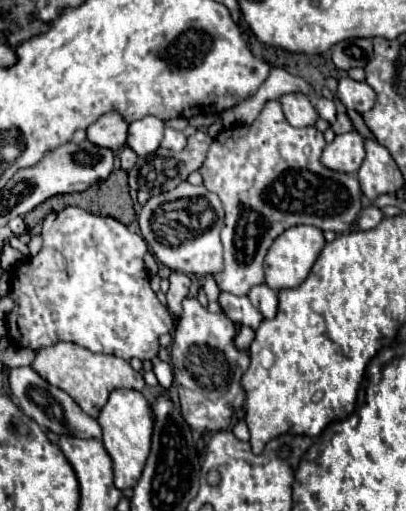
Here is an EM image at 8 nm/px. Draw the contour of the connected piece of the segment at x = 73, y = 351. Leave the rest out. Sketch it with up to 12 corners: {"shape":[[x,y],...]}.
{"shape":[[75,343],[37,351],[33,369],[97,417],[115,389],[139,371]]}

